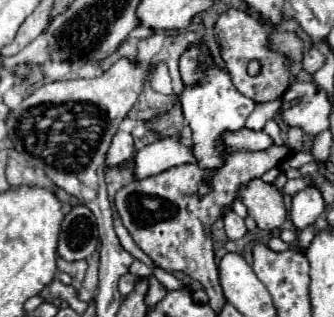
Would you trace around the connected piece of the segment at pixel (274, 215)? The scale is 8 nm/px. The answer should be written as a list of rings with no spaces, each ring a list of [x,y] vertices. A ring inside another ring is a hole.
[[[252,179],[238,191],[238,199],[248,207],[248,215],[256,221],[258,229],[272,231],[286,221],[284,195],[274,183]]]

